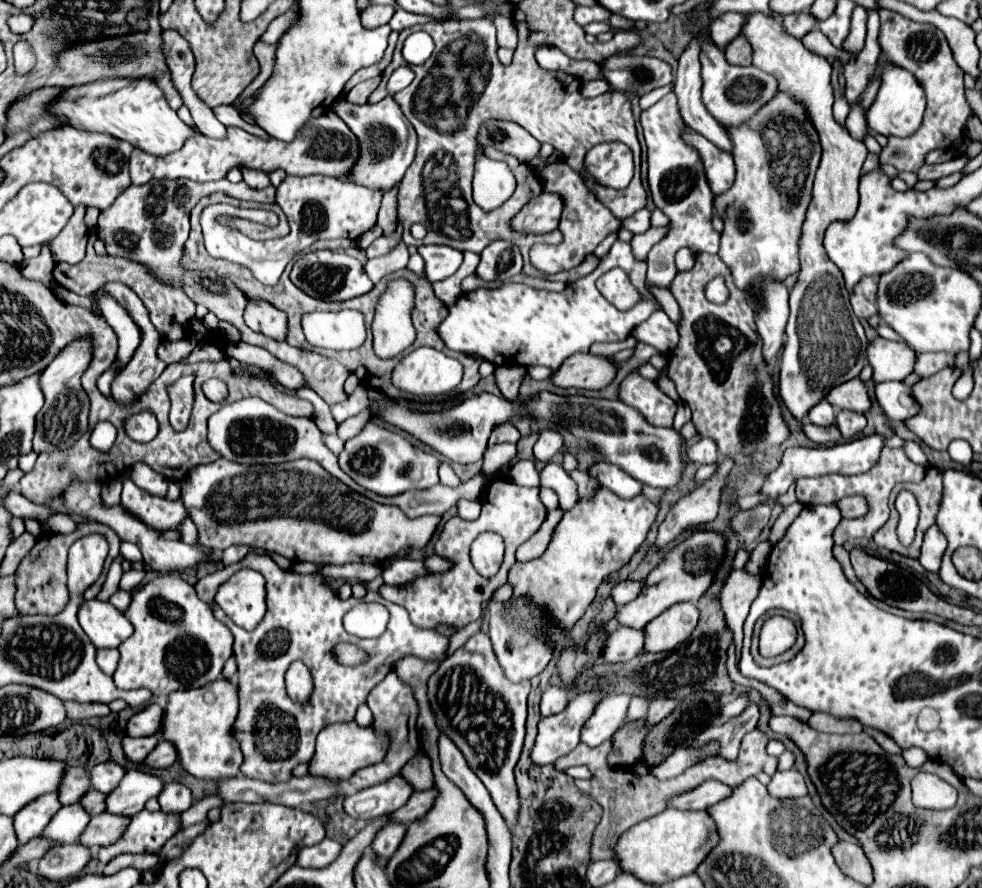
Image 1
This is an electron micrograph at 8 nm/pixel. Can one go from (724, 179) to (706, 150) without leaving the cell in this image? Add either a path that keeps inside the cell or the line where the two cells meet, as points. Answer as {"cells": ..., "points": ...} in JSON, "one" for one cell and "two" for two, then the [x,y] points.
{"cells":"one","points":[[718,170]]}

